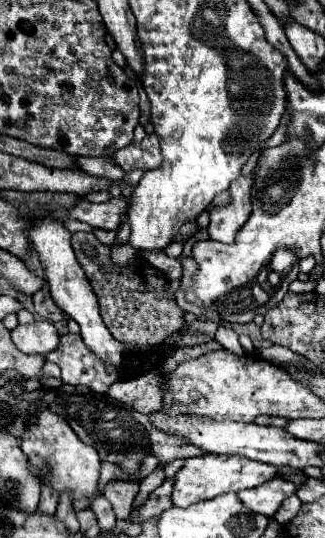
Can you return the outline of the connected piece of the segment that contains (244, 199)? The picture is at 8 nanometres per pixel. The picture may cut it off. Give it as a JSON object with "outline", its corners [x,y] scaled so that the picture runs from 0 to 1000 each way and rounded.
{"outline":[[[778,323],[735,327],[711,346],[711,379],[686,387],[662,387],[649,394],[643,439],[662,450],[723,450],[729,428],[754,416],[772,398],[772,349],[778,349]]]}

